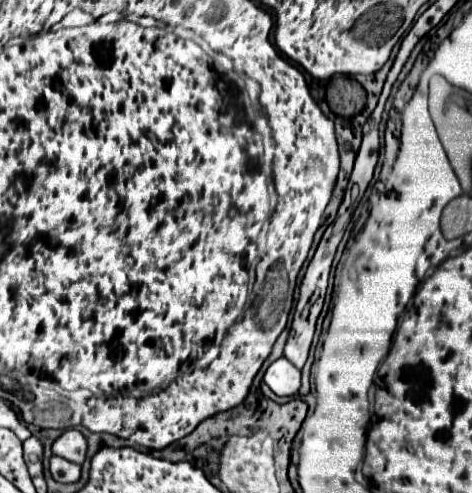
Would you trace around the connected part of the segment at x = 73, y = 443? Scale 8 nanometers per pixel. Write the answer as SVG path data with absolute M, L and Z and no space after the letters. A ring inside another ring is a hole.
M70 428L70 430L64 430L52 444L52 454L56 456L62 456L70 462L76 462L76 464L82 464L84 458L86 458L86 438Z

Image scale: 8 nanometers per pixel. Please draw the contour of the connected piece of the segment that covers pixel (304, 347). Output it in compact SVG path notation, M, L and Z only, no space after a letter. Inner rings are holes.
M300 292L298 304L294 308L294 320L290 326L290 334L288 334L286 348L284 348L284 356L296 368L302 368L308 358L308 350L310 350L312 336L314 336L314 326L316 326L316 320L324 304L324 292L320 292L318 298L314 298L312 294L314 292Z

